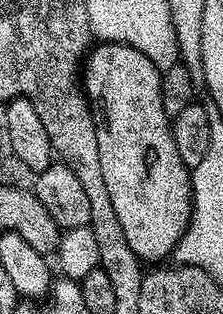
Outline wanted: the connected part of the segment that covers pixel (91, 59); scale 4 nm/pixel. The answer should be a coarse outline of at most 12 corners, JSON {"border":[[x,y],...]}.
{"border":[[126,44],[83,61],[127,246],[172,257],[193,213],[162,73]]}

